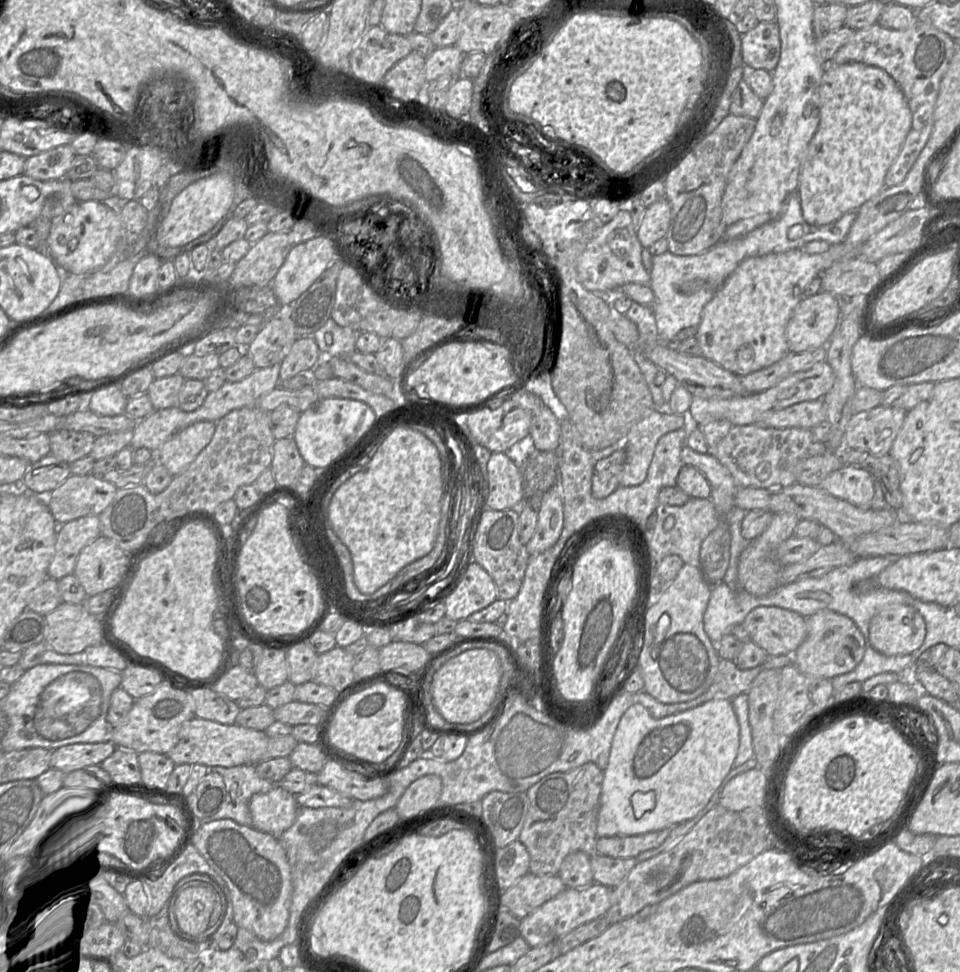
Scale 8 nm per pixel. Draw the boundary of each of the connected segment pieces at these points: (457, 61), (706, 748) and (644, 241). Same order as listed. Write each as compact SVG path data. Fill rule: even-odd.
M455 46L436 48L425 62L425 83L429 83L443 74L456 74L460 76L463 54Z
M714 699L671 716L655 719L641 704L630 706L622 715L614 734L608 764L604 772L600 794L600 807L597 820L597 837L634 836L672 827L694 818L710 801L714 792L733 768L740 744L740 726L732 707L731 700Z
M663 198L645 209L637 237L644 248L649 248L657 240L666 236L671 217L671 206Z

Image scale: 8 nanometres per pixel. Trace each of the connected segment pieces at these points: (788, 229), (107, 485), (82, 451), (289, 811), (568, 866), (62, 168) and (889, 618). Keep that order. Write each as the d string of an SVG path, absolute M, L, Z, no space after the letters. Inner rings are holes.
M793 194L786 200L777 219L763 224L744 236L733 240L722 240L713 248L698 255L679 256L666 251L653 256L649 285L654 293L653 312L659 342L669 343L682 329L698 327L706 304L711 301L716 291L744 260L768 254L802 250L811 241L826 241L831 245L841 243L848 234L857 213L858 210L851 210L830 224L812 226L804 220L800 200L797 194ZM693 279L705 281L709 288L689 295L682 293L680 286Z
M71 474L46 496L46 504L56 522L65 524L85 516L99 516L117 491L115 485L95 474Z
M60 428L50 434L50 451L57 459L71 464L90 454L96 437L89 432Z
M273 786L267 792L254 794L249 801L252 826L279 837L292 826L298 813L296 795Z
M582 851L570 853L563 860L558 876L566 888L584 888L594 882L590 856Z
M70 144L55 147L26 158L23 174L41 181L62 179L70 170L75 156Z
M888 605L869 624L870 644L885 656L912 654L923 644L925 636L922 616L909 605Z

